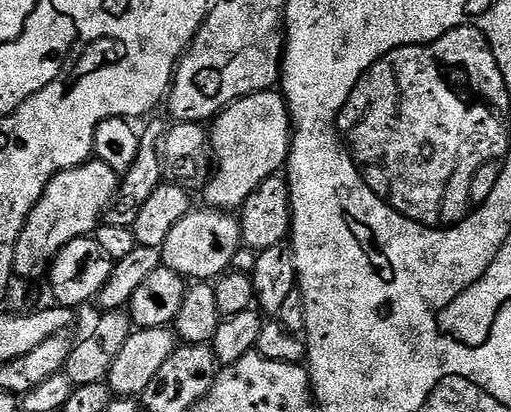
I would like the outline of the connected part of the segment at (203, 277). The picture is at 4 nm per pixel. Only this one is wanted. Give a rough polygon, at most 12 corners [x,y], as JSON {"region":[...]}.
{"region":[[193,208],[159,248],[193,282],[229,272],[242,247],[231,212]]}

